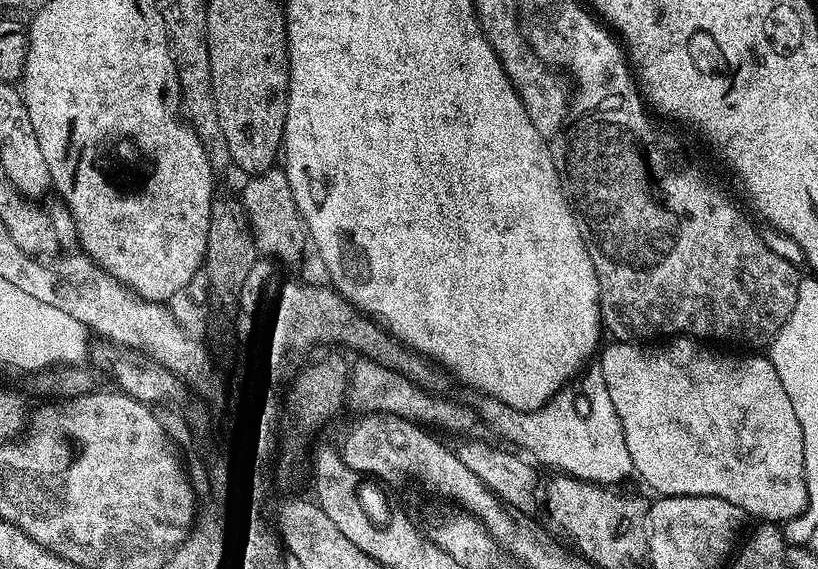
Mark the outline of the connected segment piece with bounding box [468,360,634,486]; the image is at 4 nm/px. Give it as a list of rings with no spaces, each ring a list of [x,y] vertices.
[[[591,361],[585,367],[581,378],[587,392],[592,394],[592,408],[586,416],[576,419],[573,424],[572,402],[558,394],[532,412],[514,410],[512,406],[507,406],[504,402],[484,393],[473,393],[468,402],[491,431],[496,430],[500,437],[516,444],[519,447],[516,448],[529,455],[535,463],[558,468],[556,470],[559,473],[591,484],[618,486],[616,484],[633,475],[634,466],[630,450],[626,448],[622,422],[618,419],[610,390],[602,378],[600,362]]]

